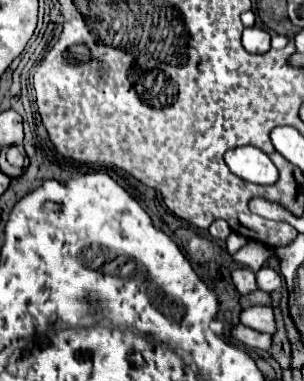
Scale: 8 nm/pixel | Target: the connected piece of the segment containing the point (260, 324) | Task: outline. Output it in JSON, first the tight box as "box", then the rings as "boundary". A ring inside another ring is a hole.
{"box":[240,305,276,335],"boundary":[[[258,305],[248,307],[242,311],[240,321],[242,321],[242,325],[256,329],[260,333],[270,333],[270,335],[276,333],[276,321],[274,321],[272,307],[258,307]]]}

